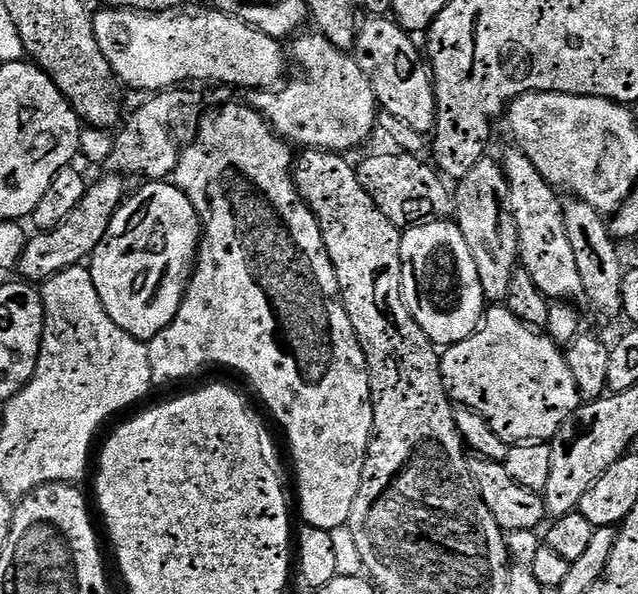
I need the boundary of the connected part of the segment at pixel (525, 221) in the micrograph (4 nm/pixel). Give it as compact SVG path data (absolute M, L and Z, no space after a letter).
M514 152L505 161L507 183L511 189L511 214L519 233L519 257L525 273L549 300L573 300L584 293L576 257L569 244L563 219L563 203L556 187L546 182L535 165L522 152Z

